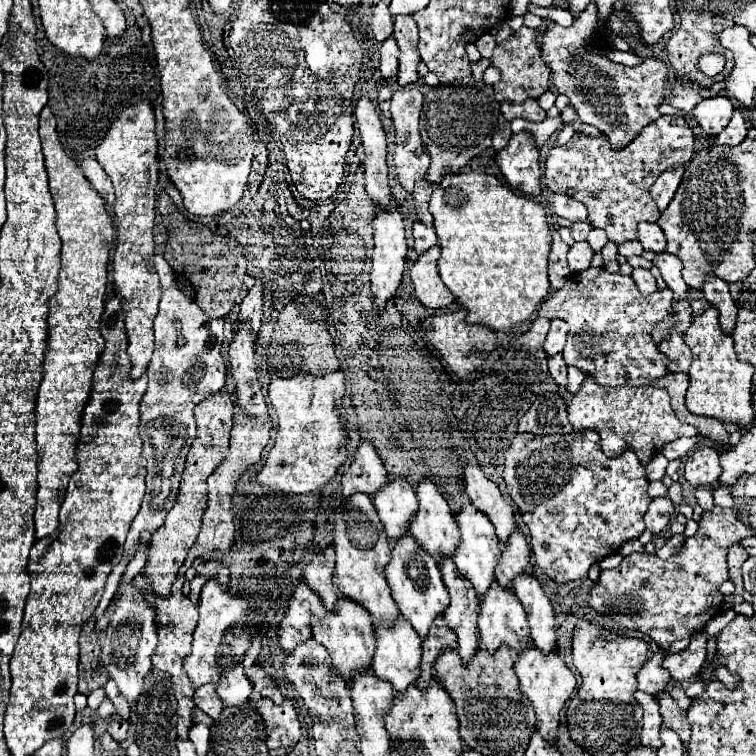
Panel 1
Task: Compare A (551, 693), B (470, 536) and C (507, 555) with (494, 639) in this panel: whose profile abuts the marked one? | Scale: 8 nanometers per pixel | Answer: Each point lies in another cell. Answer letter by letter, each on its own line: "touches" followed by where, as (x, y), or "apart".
A: touches (524, 646)
B: touches (487, 590)
C: touches (501, 584)

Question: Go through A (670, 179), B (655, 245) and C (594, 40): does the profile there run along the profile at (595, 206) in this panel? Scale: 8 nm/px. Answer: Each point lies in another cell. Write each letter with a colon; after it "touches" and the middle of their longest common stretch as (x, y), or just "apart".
A: touches (655, 181)
B: touches (641, 223)
C: touches (631, 141)

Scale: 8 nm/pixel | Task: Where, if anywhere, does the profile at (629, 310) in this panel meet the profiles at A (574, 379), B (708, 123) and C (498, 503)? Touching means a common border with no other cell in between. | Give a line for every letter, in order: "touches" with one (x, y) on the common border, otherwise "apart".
A: touches (578, 369)
B: apart
C: apart

